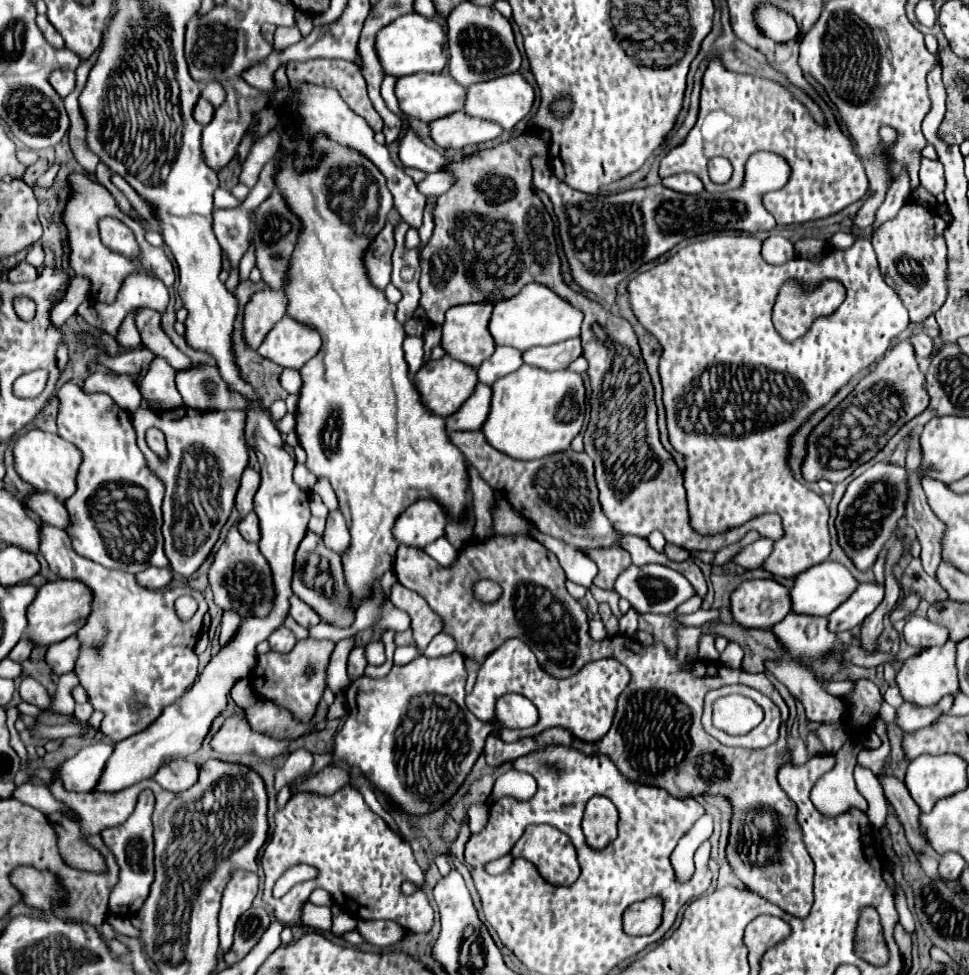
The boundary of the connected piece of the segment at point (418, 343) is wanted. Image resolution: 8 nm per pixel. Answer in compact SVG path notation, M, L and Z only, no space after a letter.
M406 337L404 339L404 353L406 353L406 363L410 367L410 375L414 377L416 371L424 363L424 349L422 349L422 337Z

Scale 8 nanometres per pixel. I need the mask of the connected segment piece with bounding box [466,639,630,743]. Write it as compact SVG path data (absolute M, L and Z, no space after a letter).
M510 639L486 657L478 671L478 679L472 693L466 695L466 705L478 719L492 722L495 719L496 699L506 693L520 693L538 707L540 721L530 729L502 729L500 737L504 741L518 741L520 737L532 737L546 729L562 727L584 743L596 743L608 733L608 727L612 725L612 715L616 711L616 699L628 685L628 679L628 669L622 667L622 663L616 663L616 659L590 661L576 675L556 679L544 669L540 669L536 657L526 643L522 643L520 639Z

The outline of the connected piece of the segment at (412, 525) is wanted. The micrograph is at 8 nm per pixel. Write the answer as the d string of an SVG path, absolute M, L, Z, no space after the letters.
M420 499L398 517L394 537L398 543L426 547L444 535L448 521L450 515L436 499Z

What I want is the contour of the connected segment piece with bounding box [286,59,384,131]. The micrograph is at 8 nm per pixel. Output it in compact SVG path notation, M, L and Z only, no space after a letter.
M310 59L310 61L302 61L302 63L288 63L286 65L286 75L290 79L290 87L292 89L298 89L302 83L334 87L354 113L364 117L374 131L382 131L384 121L376 113L376 109L372 107L372 101L370 101L368 91L366 91L366 79L364 79L360 67L356 67L356 63L348 63L344 59Z

